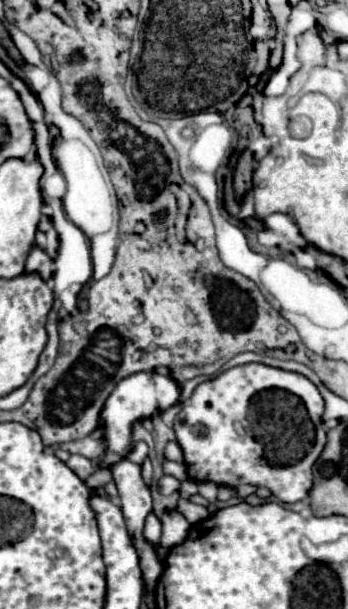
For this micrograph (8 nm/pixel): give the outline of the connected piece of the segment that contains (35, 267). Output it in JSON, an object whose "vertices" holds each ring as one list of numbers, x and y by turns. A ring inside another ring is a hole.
{"vertices":[[35,245,35,247,31,249,31,253,29,253,29,257,27,257,25,271,27,271,27,273,37,271,45,281,49,281,51,275,53,275,53,259,51,259,43,249,39,249,39,247]]}

